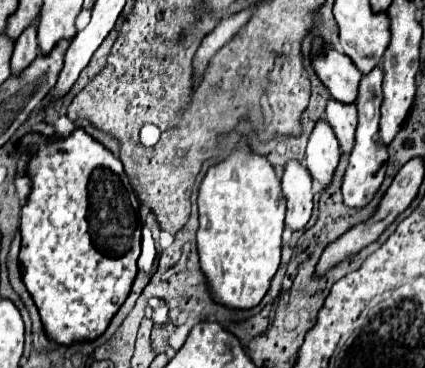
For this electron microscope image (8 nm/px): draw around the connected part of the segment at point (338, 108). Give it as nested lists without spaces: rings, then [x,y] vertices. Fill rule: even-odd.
[[[329,98],[327,110],[325,110],[325,120],[331,124],[335,130],[335,136],[339,140],[339,146],[345,154],[351,152],[353,142],[355,142],[355,128],[357,128],[357,106],[355,104],[345,104],[335,98]]]

